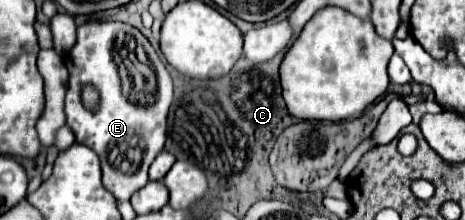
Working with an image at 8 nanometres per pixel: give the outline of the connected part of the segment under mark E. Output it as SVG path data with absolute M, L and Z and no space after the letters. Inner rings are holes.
M85 22L77 28L77 40L73 48L65 54L65 66L69 70L65 114L67 126L71 128L75 142L89 146L101 160L103 186L117 198L129 200L133 192L143 188L149 178L147 170L155 156L163 150L167 132L167 112L173 102L173 80L161 60L155 62L157 74L157 98L151 104L129 102L123 96L123 86L119 78L119 68L113 60L113 44L117 32L127 28L123 22ZM93 84L101 94L99 110L91 112L81 102L81 86Z

